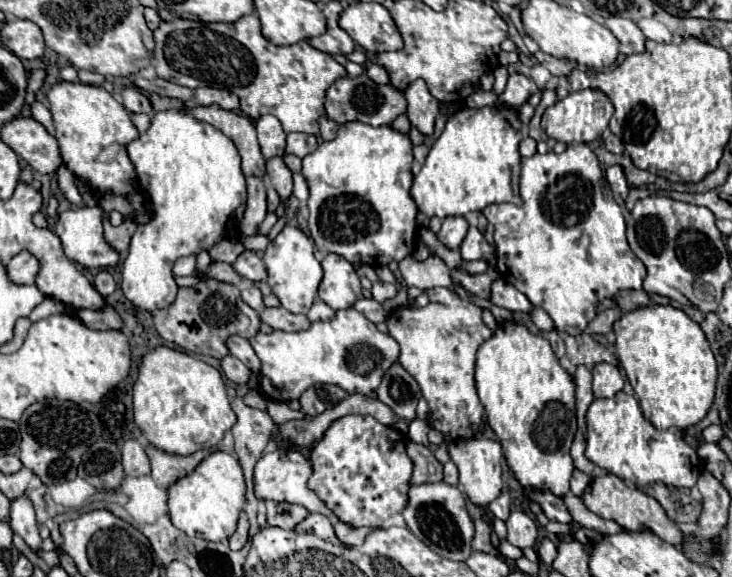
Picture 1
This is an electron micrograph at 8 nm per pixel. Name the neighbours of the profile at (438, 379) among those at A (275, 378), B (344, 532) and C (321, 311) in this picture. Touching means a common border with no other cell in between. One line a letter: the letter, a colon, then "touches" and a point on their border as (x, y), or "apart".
A: touches (397, 344)
B: apart
C: apart

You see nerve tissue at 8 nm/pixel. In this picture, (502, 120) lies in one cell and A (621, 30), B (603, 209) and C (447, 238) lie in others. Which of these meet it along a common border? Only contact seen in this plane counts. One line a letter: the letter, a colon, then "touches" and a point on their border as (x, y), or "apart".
A: apart
B: touches (507, 201)
C: touches (455, 215)

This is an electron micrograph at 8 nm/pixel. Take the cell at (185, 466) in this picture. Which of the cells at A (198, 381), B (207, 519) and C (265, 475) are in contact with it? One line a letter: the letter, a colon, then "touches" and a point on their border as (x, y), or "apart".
A: touches (177, 454)
B: touches (194, 470)
C: apart

